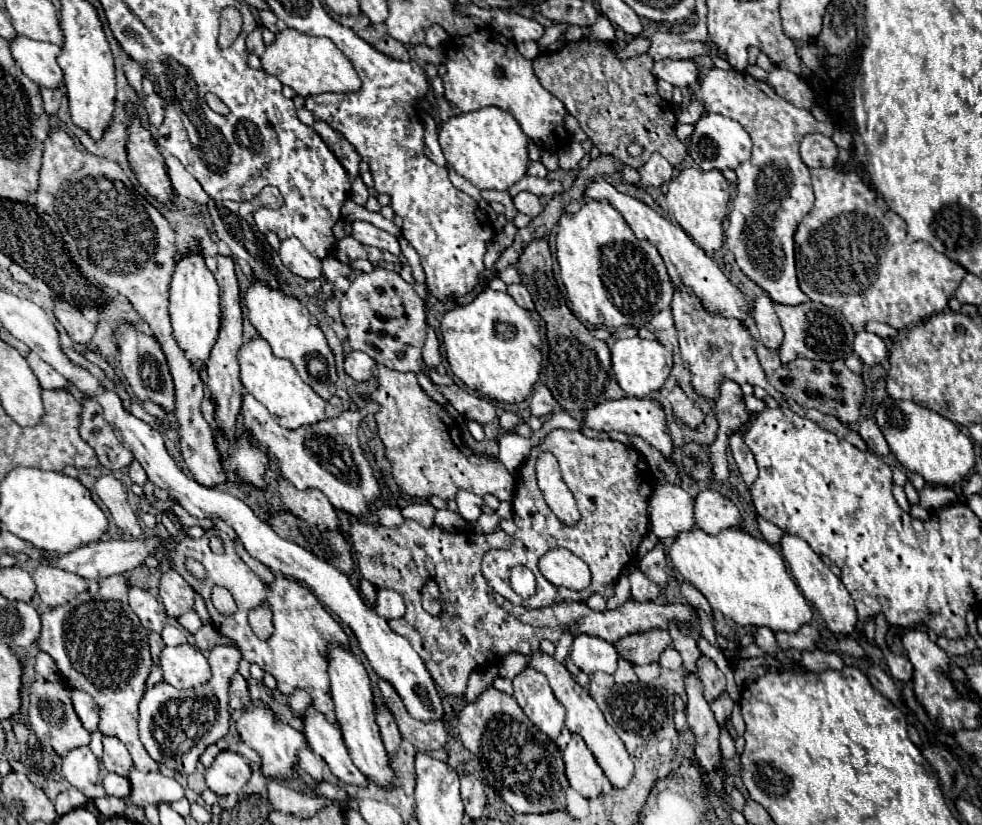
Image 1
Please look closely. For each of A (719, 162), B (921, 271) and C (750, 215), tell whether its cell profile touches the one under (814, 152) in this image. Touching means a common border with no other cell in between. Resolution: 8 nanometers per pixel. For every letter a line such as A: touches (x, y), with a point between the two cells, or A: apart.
A: apart
B: touches (821, 167)
C: touches (800, 144)

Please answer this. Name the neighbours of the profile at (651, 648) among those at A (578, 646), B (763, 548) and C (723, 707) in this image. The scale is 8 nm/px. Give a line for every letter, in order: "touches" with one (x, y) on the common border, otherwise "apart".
A: touches (616, 651)
B: apart
C: apart

